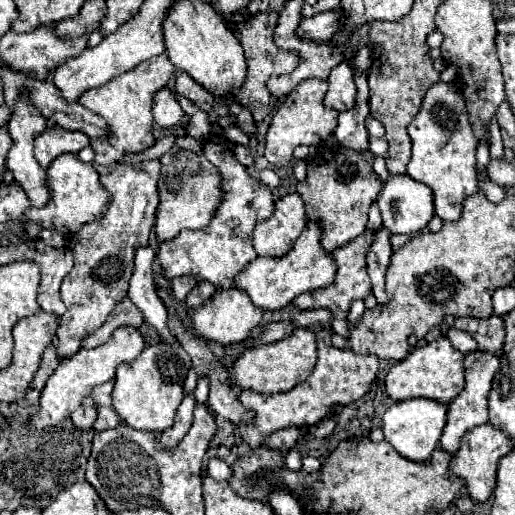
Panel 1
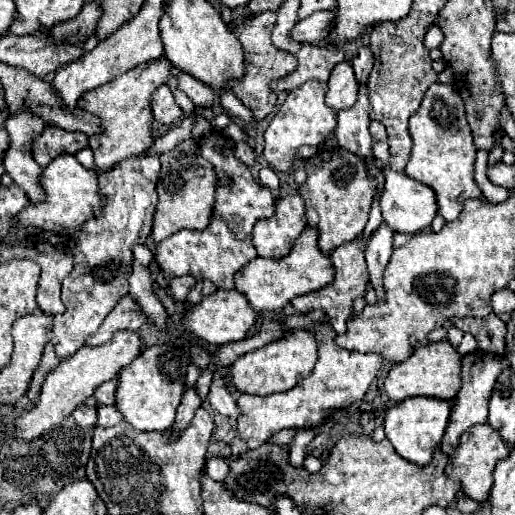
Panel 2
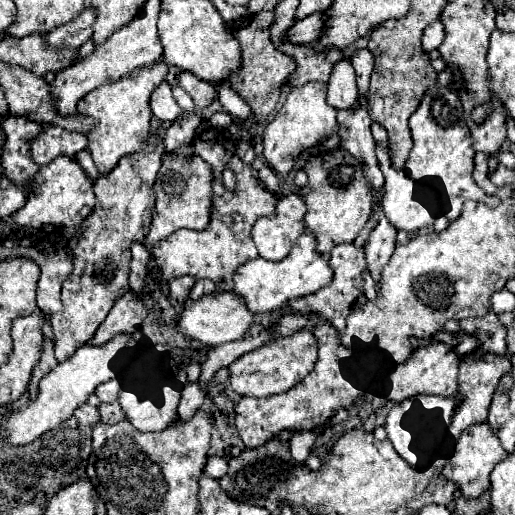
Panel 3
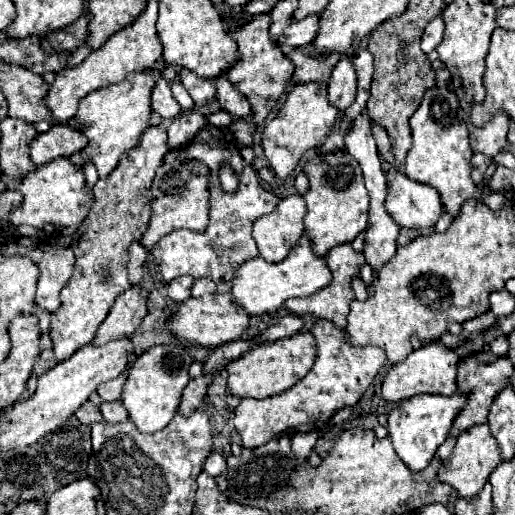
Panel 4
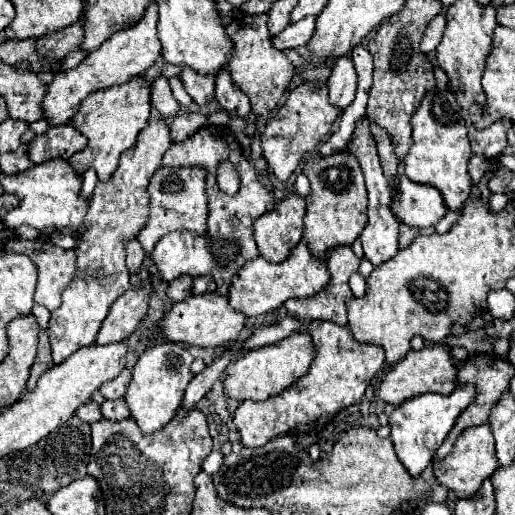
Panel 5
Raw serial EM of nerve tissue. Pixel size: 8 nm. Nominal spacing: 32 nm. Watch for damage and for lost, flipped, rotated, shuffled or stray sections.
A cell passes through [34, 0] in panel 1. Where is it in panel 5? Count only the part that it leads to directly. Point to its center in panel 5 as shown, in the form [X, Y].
[43, 4]

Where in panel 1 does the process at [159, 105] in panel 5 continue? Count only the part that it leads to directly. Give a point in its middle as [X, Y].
[167, 113]

